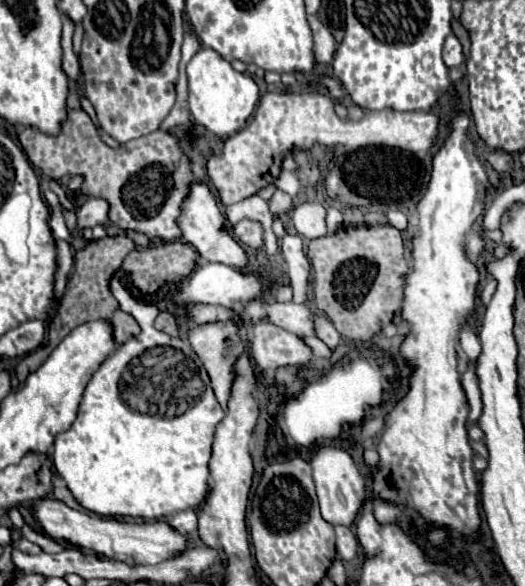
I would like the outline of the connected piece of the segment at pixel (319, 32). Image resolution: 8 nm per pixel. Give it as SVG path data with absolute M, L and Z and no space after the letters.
M309 16L309 26L313 30L313 38L315 38L315 58L319 64L331 64L333 62L333 54L337 50L335 38L331 36L331 32L319 22L317 16Z

